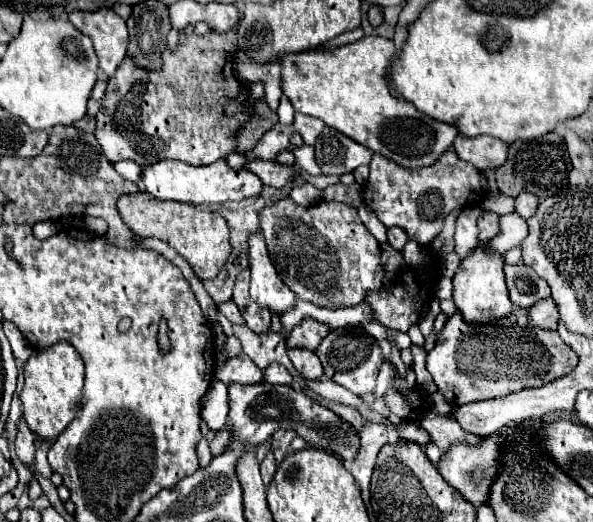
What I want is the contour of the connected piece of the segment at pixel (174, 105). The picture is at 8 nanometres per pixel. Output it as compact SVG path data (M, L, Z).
M236 28L230 32L210 32L206 36L180 36L178 48L162 54L162 68L158 72L146 72L134 68L134 60L126 60L116 68L116 74L108 80L108 88L102 96L102 108L96 114L96 140L102 154L114 164L118 160L134 160L138 166L150 166L158 160L182 160L192 166L212 164L228 154L236 152L236 132L254 116L254 106L248 104L250 90L234 76L234 54L238 50Z

